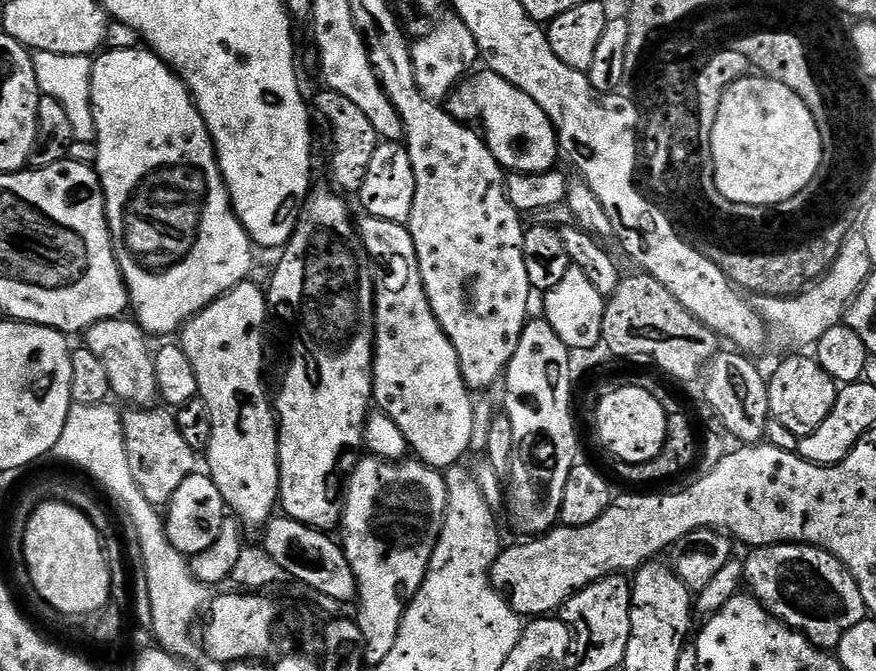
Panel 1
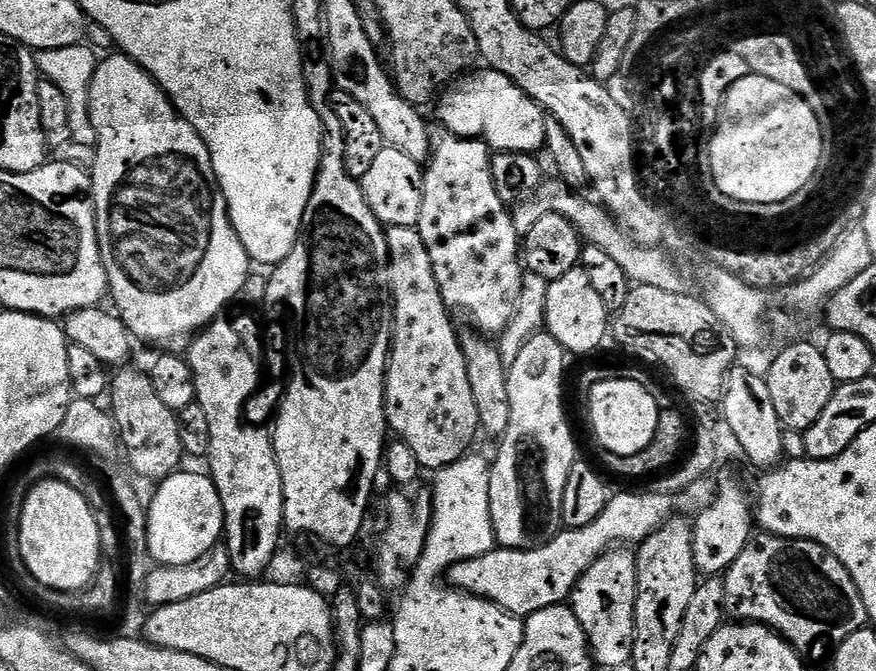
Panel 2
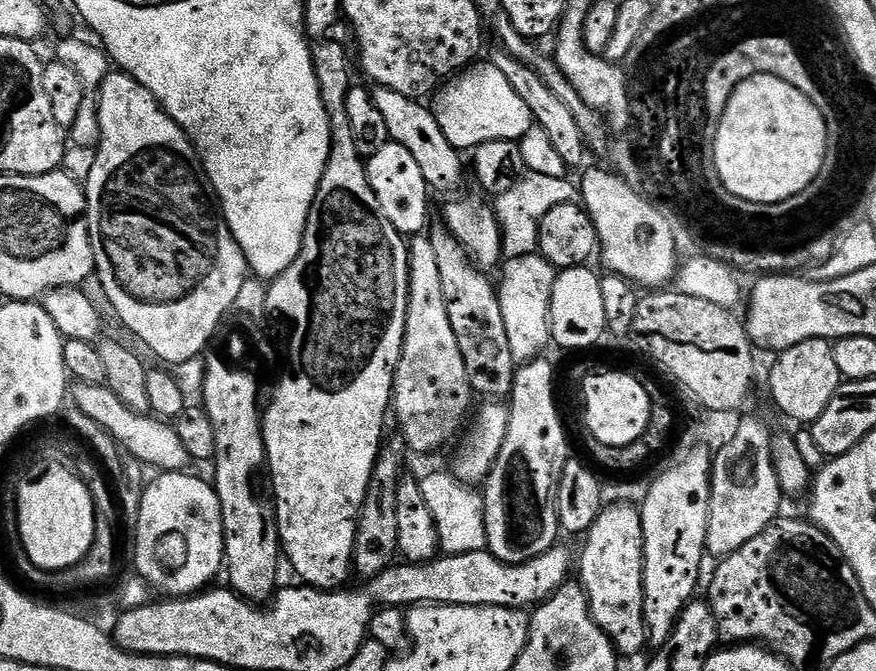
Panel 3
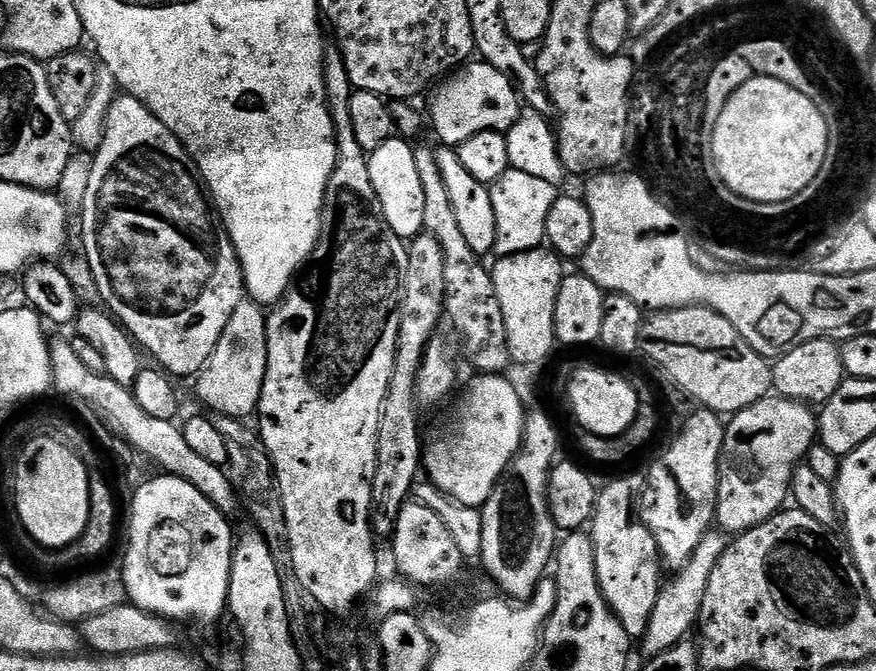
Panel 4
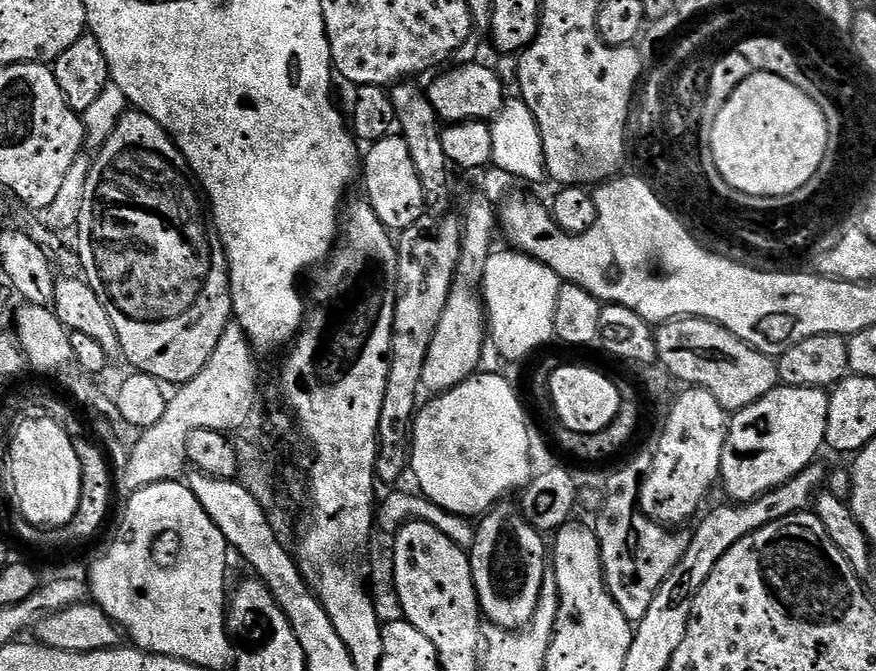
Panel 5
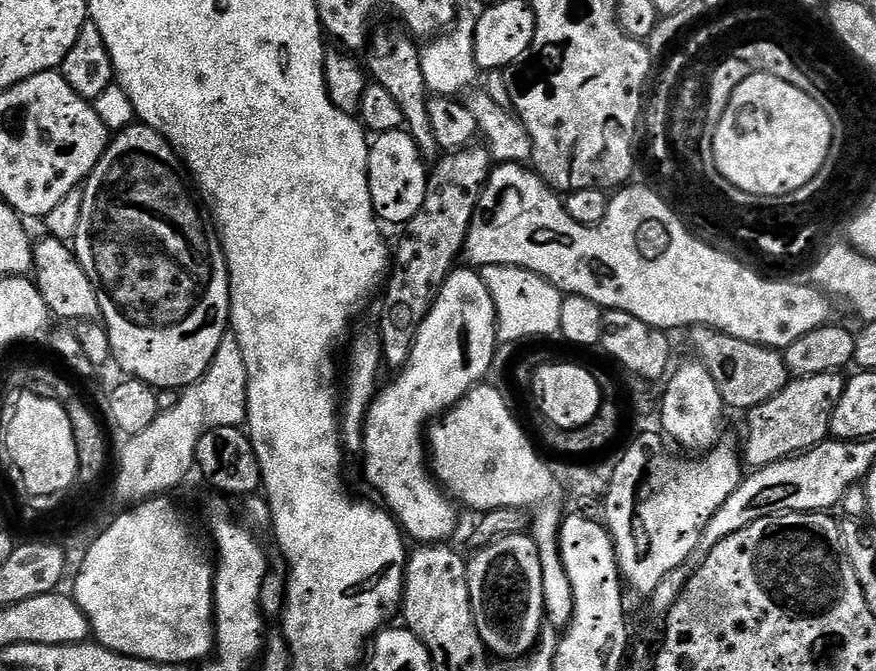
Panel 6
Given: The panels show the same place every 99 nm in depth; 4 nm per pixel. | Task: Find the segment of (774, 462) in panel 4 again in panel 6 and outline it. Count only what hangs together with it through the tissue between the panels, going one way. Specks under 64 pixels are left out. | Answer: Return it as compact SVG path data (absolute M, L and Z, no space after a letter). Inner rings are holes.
M827 372L826 374L814 374L814 378L802 378L801 380L797 380L795 378L789 379L788 385L774 398L770 398L766 402L762 402L756 408L747 409L746 416L748 416L748 425L746 425L744 428L744 448L742 444L743 463L752 470L757 468L765 468L766 466L770 466L779 460L785 460L791 456L798 456L801 452L809 452L814 446L821 444L823 440L829 439L830 433L832 431L832 415L834 414L834 410L838 406L838 402L844 393L844 385L846 380L845 377L842 377L843 375L841 375L840 372Z

